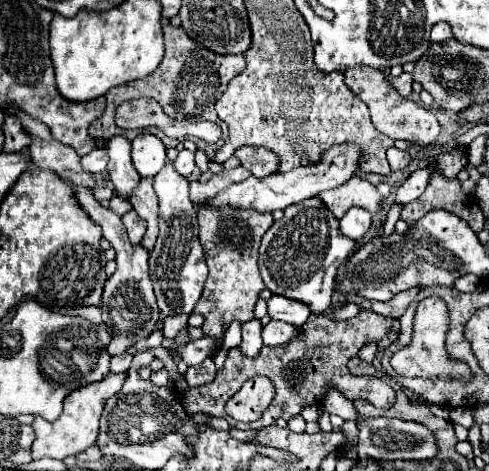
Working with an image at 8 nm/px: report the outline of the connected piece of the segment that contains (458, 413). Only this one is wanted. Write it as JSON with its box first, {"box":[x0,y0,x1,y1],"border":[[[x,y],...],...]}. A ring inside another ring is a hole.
{"box":[449,408,473,428],"border":[[[451,408],[449,410],[449,418],[455,424],[461,424],[463,428],[471,428],[473,426],[473,414],[469,408]]]}

